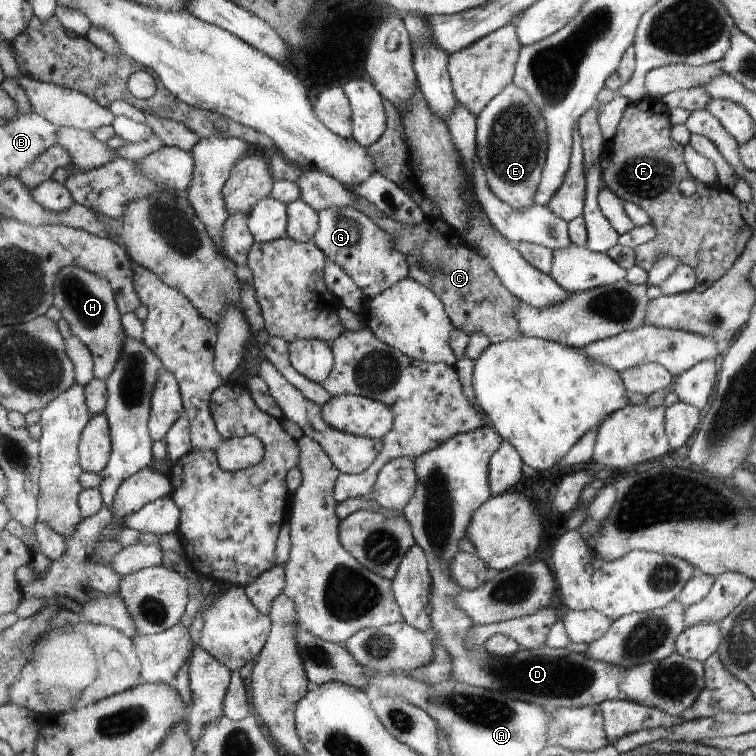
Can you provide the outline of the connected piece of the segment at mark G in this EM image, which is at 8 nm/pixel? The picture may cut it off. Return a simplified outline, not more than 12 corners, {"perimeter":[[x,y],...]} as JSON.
{"perimeter":[[355,207],[318,212],[312,241],[373,299],[410,275]]}

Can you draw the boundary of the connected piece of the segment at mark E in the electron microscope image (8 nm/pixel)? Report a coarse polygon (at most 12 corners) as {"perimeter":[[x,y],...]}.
{"perimeter":[[509,84],[479,116],[489,189],[537,205],[550,148],[534,99]]}

